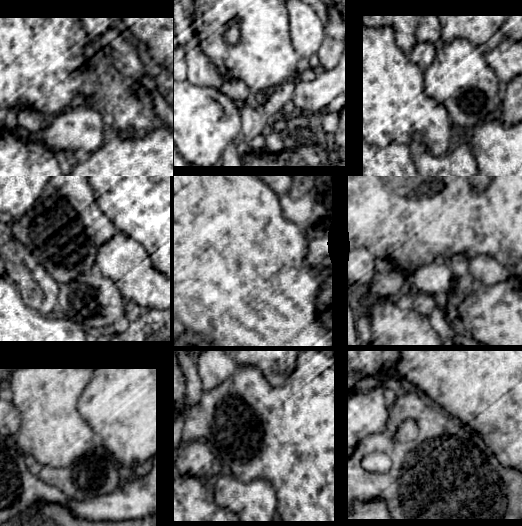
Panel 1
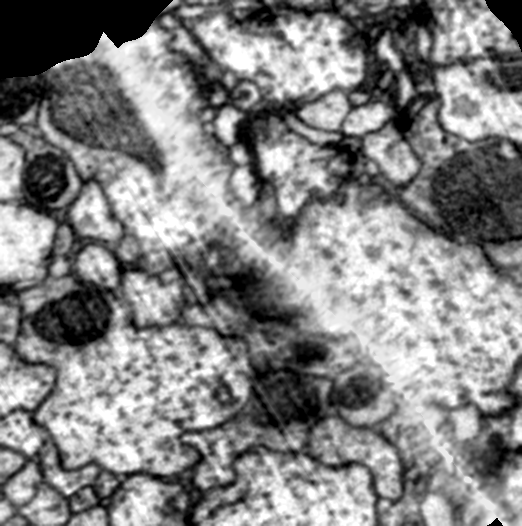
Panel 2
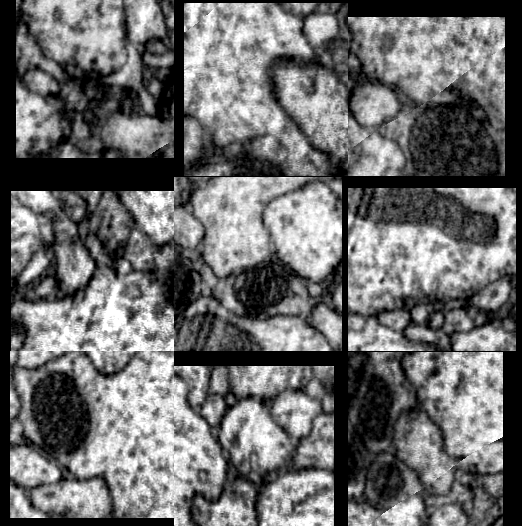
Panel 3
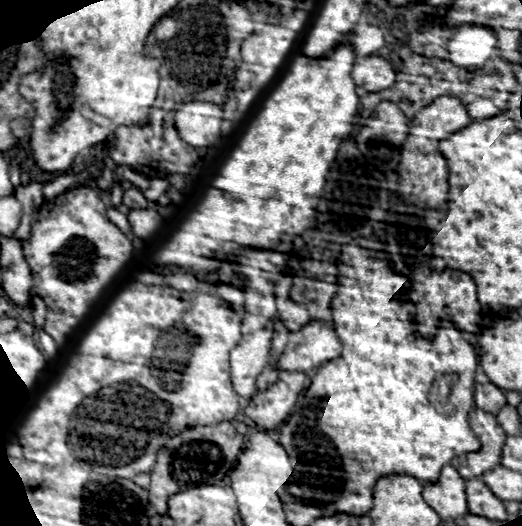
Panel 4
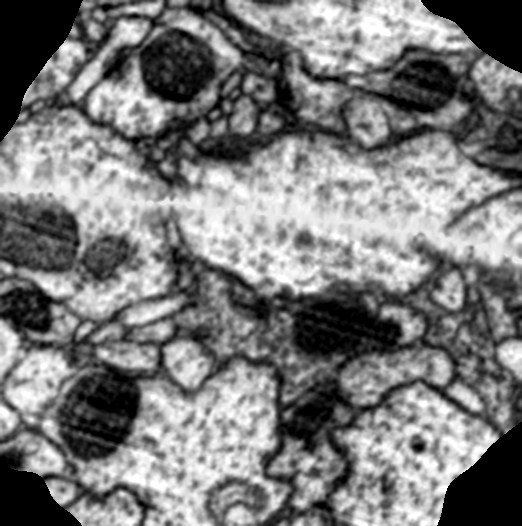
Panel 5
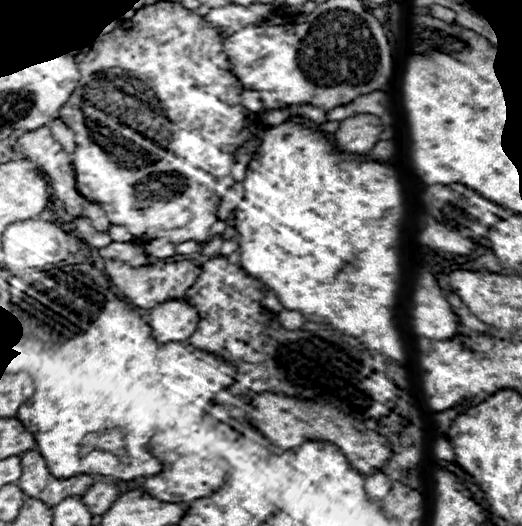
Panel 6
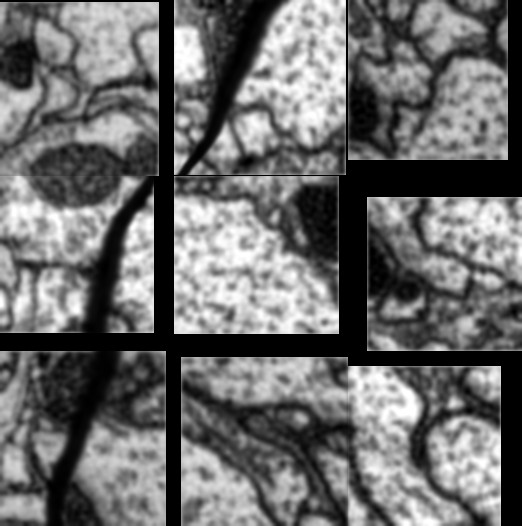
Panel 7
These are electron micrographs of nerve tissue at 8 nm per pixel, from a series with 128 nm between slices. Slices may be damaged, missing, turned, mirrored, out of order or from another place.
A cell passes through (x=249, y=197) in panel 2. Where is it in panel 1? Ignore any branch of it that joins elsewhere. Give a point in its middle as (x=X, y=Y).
(x=30, y=120)

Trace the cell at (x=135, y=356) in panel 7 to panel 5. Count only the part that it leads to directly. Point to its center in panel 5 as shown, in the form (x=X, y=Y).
(x=243, y=120)

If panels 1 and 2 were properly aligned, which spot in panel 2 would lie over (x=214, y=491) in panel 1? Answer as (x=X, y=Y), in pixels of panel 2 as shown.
(x=134, y=273)

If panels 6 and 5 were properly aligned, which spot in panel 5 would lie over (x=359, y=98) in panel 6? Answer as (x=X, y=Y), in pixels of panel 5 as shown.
(x=221, y=93)

